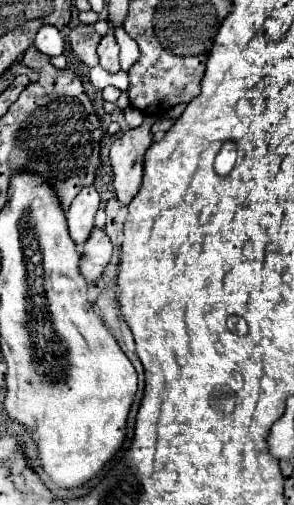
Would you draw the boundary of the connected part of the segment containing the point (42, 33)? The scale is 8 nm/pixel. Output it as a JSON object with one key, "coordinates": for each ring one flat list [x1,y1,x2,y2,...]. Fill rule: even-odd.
{"coordinates":[[43,25,37,31,33,45,37,47,37,51,41,51,45,55,61,55,65,49,65,41,63,41,59,29,53,25]]}

